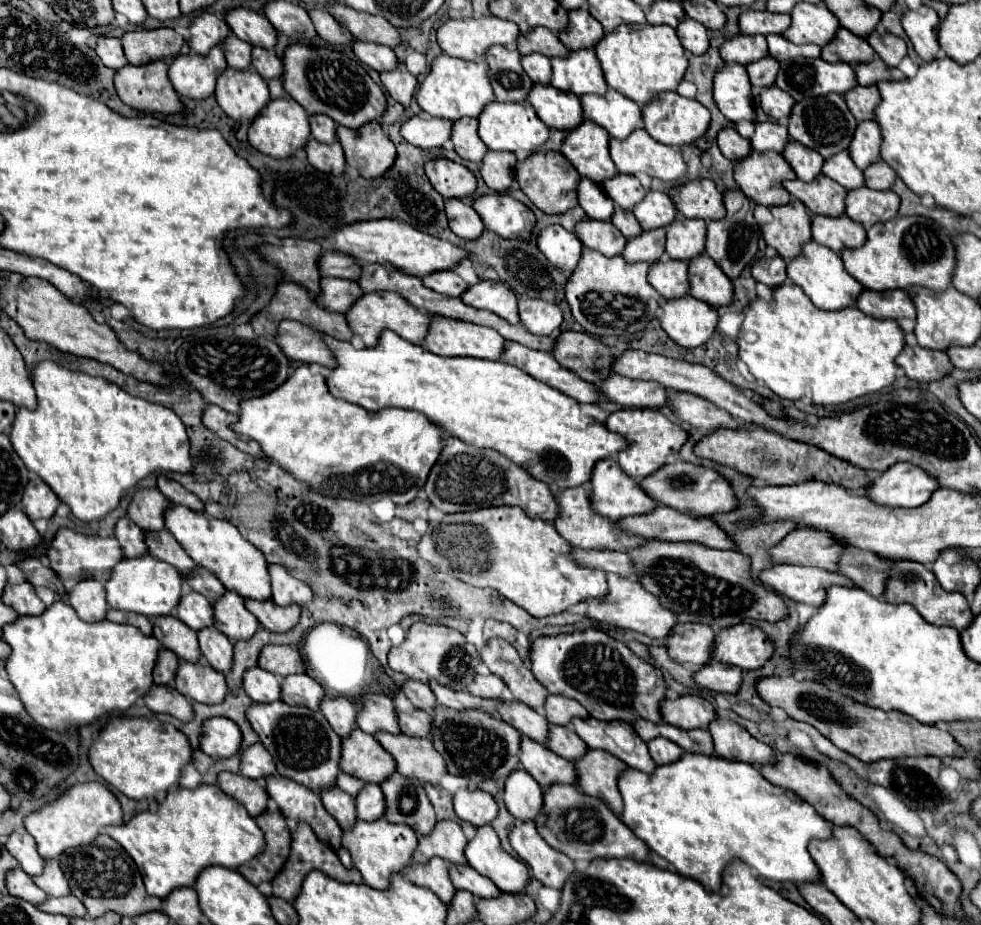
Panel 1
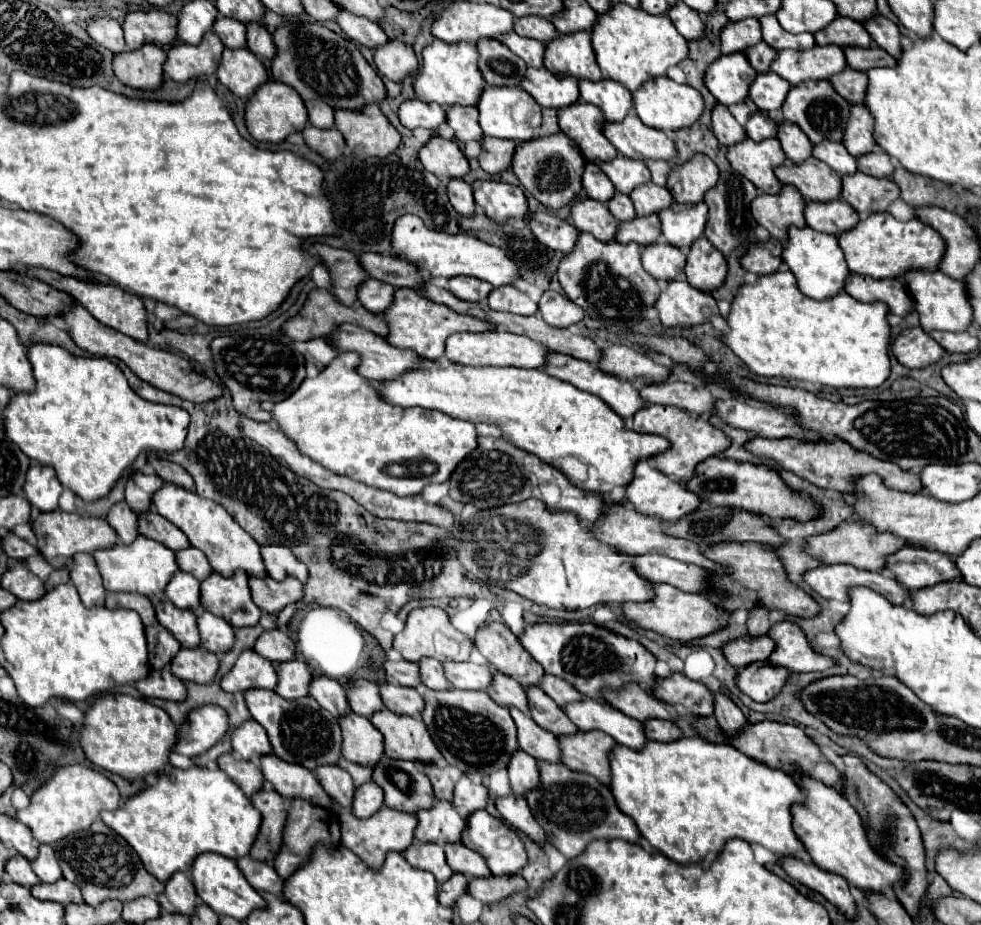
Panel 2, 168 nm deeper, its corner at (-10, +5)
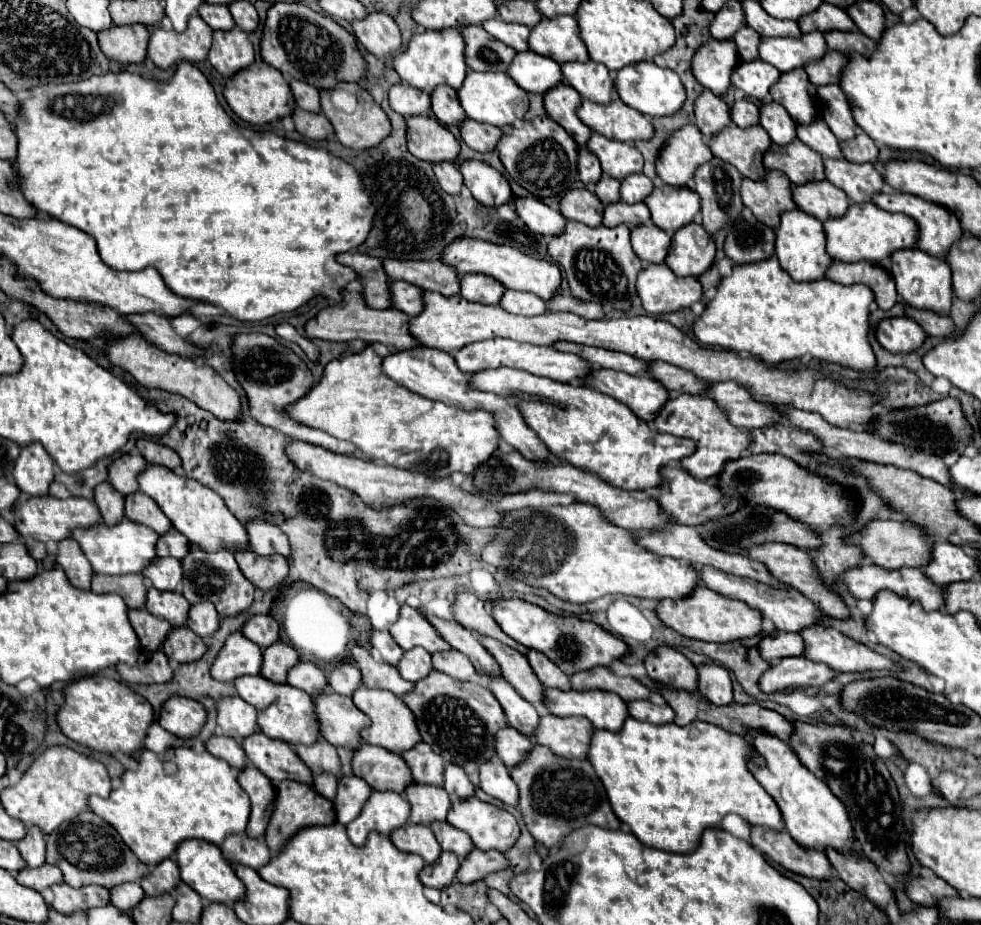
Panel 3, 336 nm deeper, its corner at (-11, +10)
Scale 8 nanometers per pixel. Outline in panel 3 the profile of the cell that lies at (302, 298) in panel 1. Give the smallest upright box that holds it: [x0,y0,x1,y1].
[305,293,421,353]

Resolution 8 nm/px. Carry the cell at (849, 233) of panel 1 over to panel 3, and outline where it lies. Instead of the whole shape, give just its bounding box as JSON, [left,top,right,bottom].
[791,179,847,221]

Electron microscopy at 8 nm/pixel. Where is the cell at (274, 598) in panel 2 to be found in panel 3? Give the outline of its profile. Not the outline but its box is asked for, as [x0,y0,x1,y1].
[233,549,289,591]

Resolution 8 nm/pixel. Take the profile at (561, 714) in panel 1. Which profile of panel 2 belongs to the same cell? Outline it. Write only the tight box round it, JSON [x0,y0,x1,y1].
[540,676,582,708]

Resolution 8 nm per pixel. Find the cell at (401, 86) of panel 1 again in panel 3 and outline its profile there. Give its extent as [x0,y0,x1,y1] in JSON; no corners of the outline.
[351,13,401,57]

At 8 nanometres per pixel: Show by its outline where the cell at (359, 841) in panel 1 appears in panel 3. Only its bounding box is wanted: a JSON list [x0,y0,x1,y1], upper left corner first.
[347,791,409,845]

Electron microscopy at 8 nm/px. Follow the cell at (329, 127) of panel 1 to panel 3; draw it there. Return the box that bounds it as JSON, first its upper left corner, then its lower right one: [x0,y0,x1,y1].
[291,81,321,113]

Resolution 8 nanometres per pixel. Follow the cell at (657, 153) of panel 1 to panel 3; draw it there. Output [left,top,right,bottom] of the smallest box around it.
[577,97,653,143]

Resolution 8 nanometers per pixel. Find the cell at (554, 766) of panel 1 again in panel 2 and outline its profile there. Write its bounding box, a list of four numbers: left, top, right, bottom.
[510,708,560,764]

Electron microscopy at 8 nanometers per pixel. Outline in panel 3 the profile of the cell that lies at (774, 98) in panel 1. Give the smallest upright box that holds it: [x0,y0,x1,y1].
[731,61,781,99]

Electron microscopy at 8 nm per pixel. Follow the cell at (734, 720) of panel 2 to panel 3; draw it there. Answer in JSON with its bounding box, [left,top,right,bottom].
[697,663,733,705]

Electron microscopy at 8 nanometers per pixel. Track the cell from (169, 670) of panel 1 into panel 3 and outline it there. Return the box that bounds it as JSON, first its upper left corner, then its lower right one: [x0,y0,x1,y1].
[129,609,171,651]

